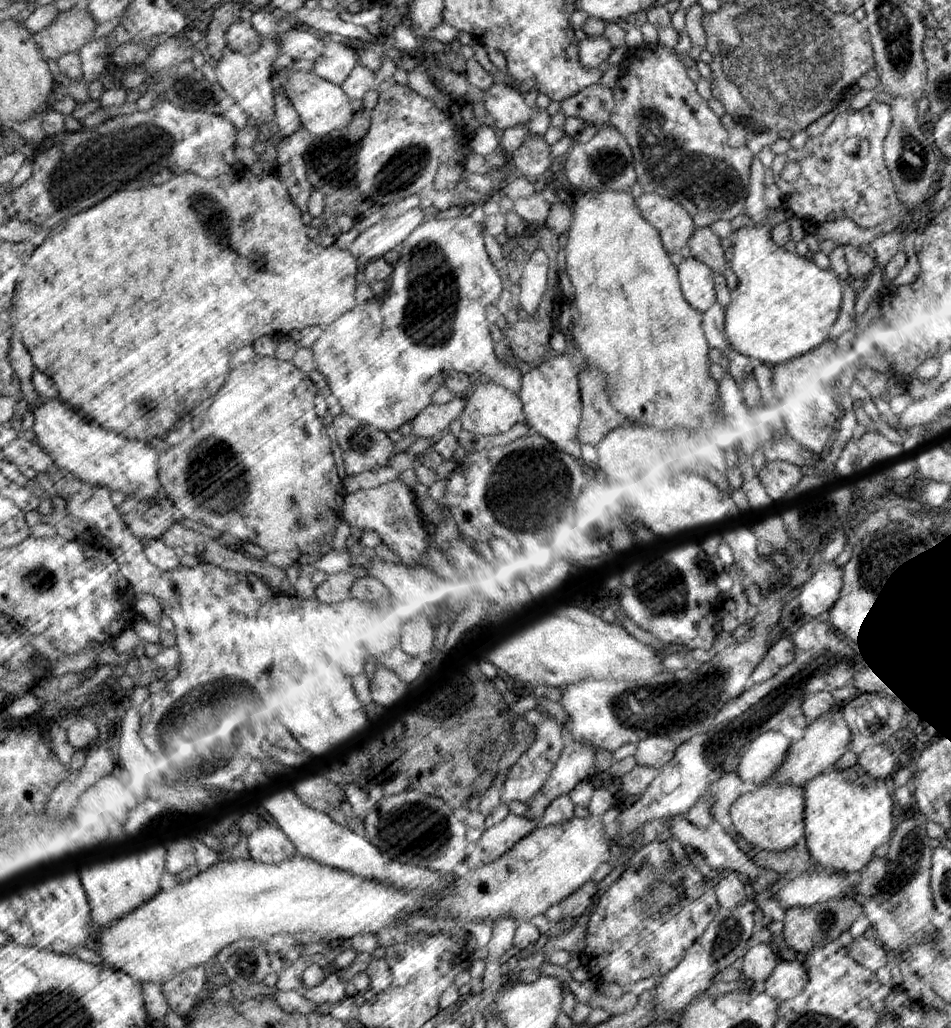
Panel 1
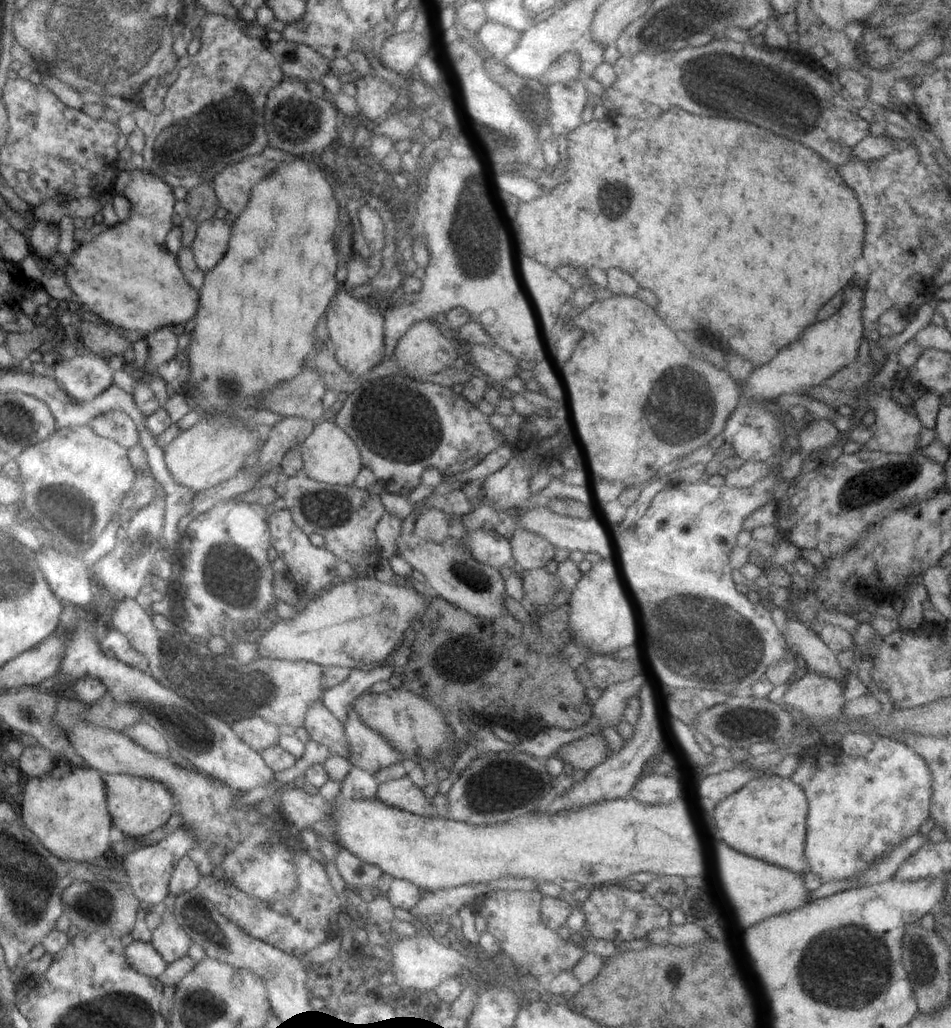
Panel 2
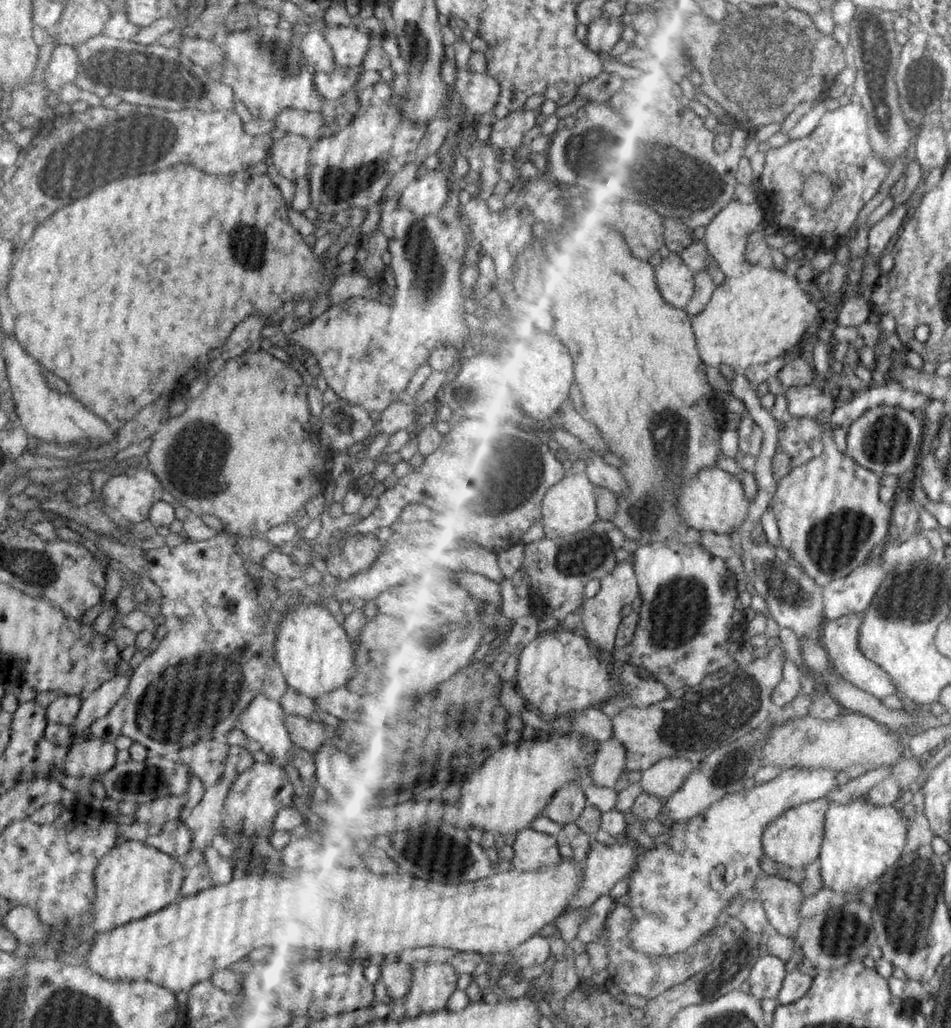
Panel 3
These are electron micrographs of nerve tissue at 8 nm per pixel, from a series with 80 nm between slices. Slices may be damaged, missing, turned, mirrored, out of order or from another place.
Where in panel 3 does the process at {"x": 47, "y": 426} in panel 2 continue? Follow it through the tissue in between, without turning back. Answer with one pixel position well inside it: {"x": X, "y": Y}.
{"x": 884, "y": 440}

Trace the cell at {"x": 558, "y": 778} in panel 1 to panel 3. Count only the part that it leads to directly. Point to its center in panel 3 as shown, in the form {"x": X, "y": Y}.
{"x": 609, "y": 764}

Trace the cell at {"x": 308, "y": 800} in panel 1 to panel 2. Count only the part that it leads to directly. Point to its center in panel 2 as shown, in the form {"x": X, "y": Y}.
{"x": 585, "y": 754}

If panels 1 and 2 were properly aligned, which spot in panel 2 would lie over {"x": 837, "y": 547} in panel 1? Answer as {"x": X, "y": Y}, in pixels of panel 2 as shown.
{"x": 53, "y": 543}

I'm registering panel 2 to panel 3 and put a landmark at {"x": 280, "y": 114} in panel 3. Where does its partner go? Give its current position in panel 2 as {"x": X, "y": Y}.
{"x": 569, "y": 65}

